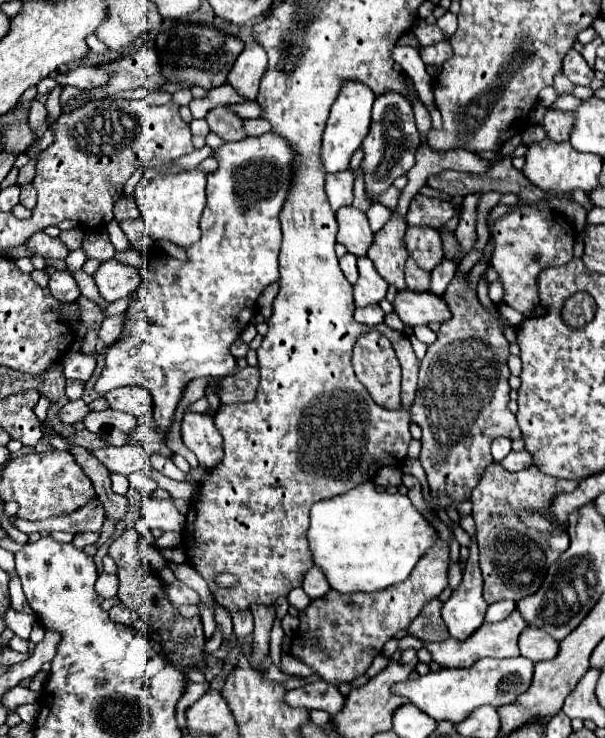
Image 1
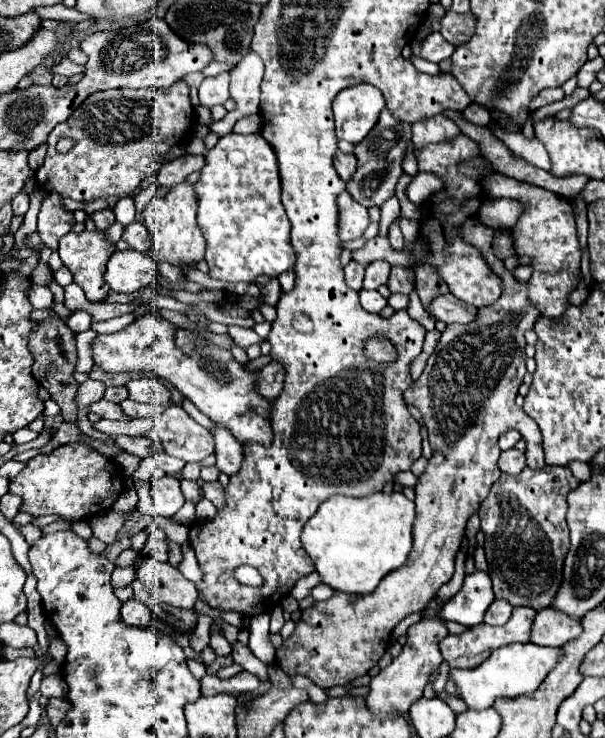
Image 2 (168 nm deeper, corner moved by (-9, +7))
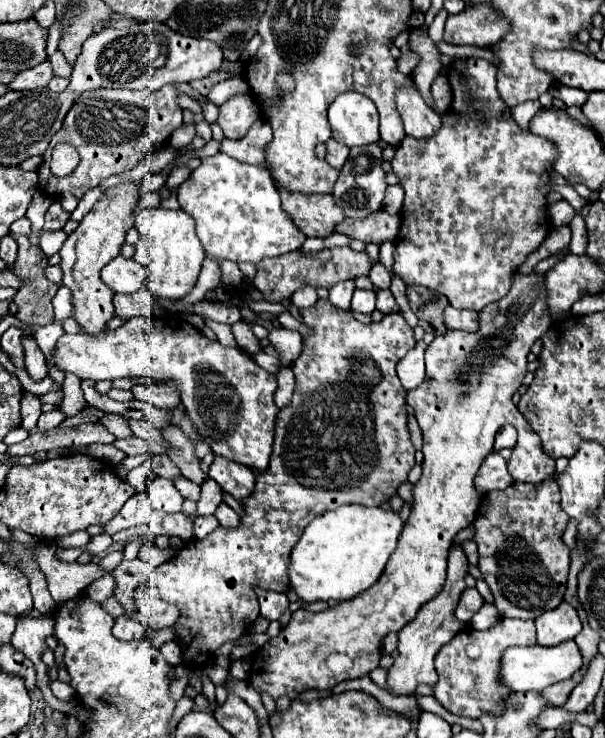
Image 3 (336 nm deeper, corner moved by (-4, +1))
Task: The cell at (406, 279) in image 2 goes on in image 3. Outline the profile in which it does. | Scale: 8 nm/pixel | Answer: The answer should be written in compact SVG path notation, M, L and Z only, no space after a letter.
M386 288L386 290L376 290L376 296L378 296L378 302L376 302L376 308L384 314L392 314L392 312L398 312L400 306L396 304L392 292Z

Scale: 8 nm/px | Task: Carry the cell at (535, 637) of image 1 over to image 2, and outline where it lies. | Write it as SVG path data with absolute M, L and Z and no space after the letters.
M545 608L537 612L531 630L531 642L539 646L565 646L569 640L581 634L581 620L573 620L565 616L565 612L557 612L553 608Z

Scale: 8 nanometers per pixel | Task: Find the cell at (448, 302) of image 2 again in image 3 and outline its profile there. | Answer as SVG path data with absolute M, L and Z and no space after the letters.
M446 306L446 310L444 310L444 324L448 326L448 330L472 332L472 330L478 330L478 314Z

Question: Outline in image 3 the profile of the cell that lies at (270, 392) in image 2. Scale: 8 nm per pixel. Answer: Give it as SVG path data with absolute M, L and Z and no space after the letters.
M280 368L278 374L276 374L276 380L278 380L278 388L274 392L274 404L278 408L286 406L288 404L288 398L292 398L292 390L294 390L294 374L290 368Z

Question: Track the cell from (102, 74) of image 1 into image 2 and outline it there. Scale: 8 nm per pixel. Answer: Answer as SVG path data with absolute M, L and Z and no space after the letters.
M63 58L59 64L53 64L51 66L51 74L61 74L61 76L73 76L73 74L83 74L83 66L77 66L73 64L69 58Z

